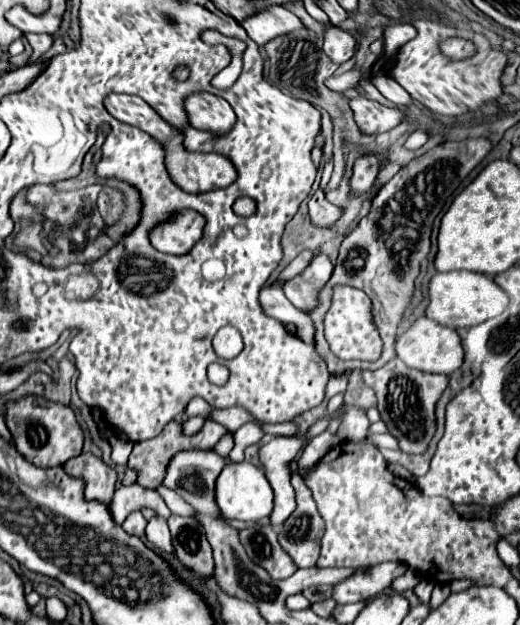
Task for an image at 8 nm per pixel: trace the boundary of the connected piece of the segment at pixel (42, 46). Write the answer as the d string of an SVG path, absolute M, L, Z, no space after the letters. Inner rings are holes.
M27 35L27 41L33 47L33 55L29 62L36 61L53 45L53 37L51 35Z

